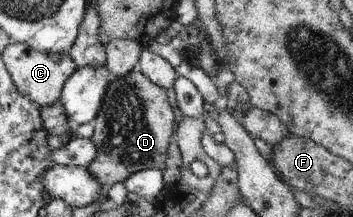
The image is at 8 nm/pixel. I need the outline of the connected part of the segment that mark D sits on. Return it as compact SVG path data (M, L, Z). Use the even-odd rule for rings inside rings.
M137 68L122 77L111 77L102 105L91 123L94 131L90 141L96 148L96 158L86 167L105 189L115 182L123 182L134 172L164 168L167 145L177 128L165 89L153 84Z

